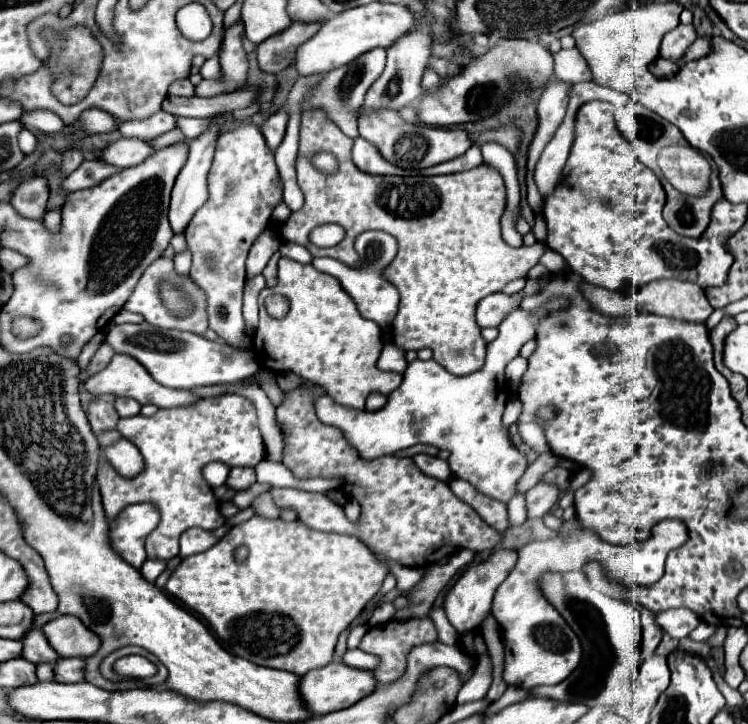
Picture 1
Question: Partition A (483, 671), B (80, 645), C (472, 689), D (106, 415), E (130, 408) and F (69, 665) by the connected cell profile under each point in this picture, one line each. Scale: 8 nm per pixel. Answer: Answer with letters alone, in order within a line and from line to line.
A C
B
D
E
F

